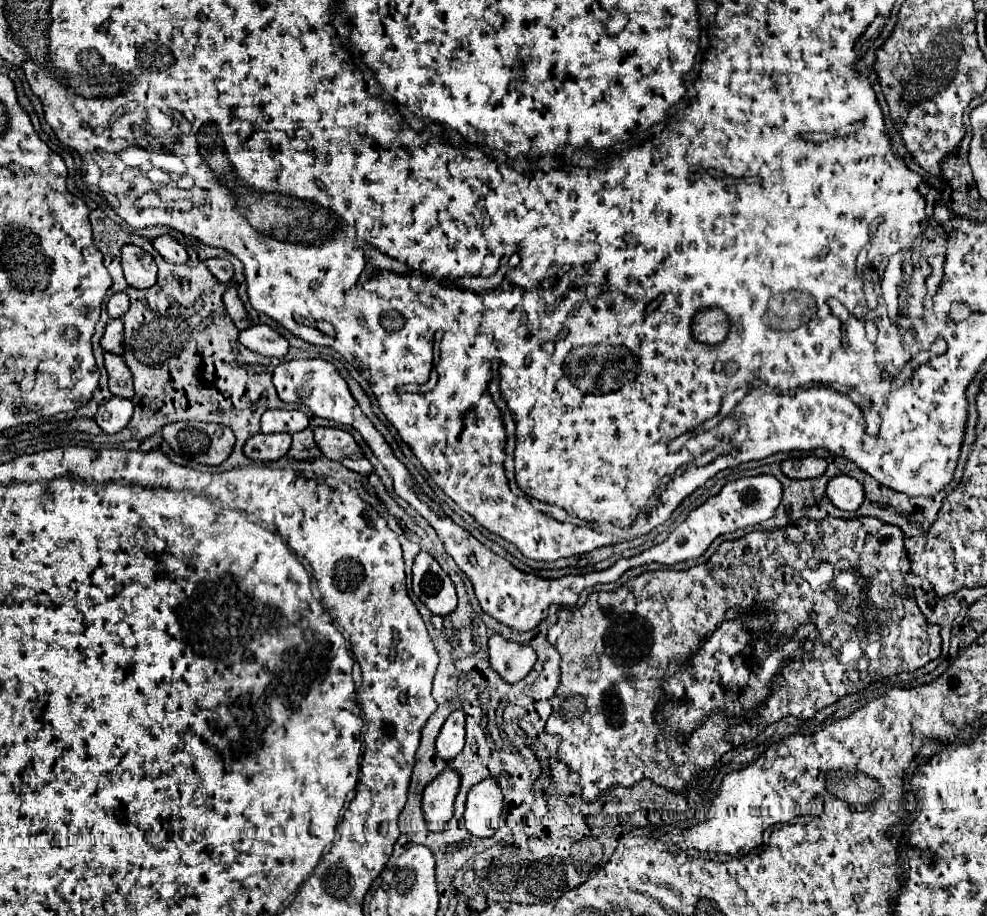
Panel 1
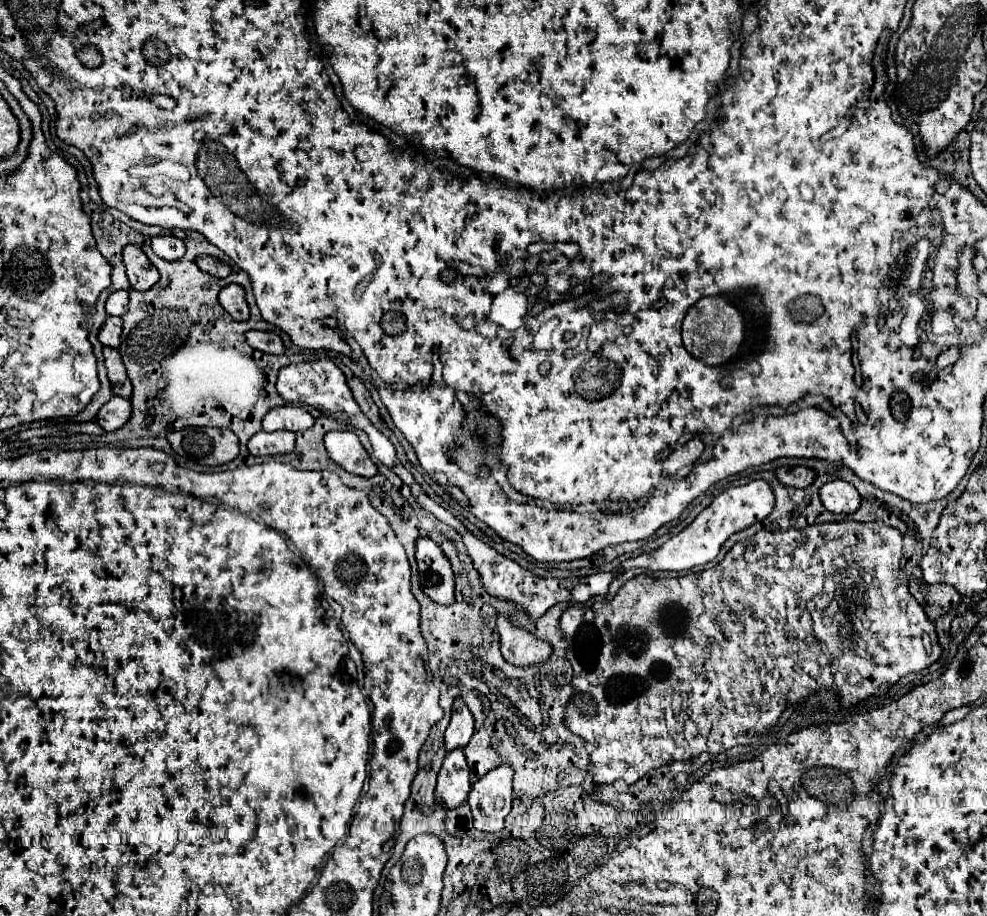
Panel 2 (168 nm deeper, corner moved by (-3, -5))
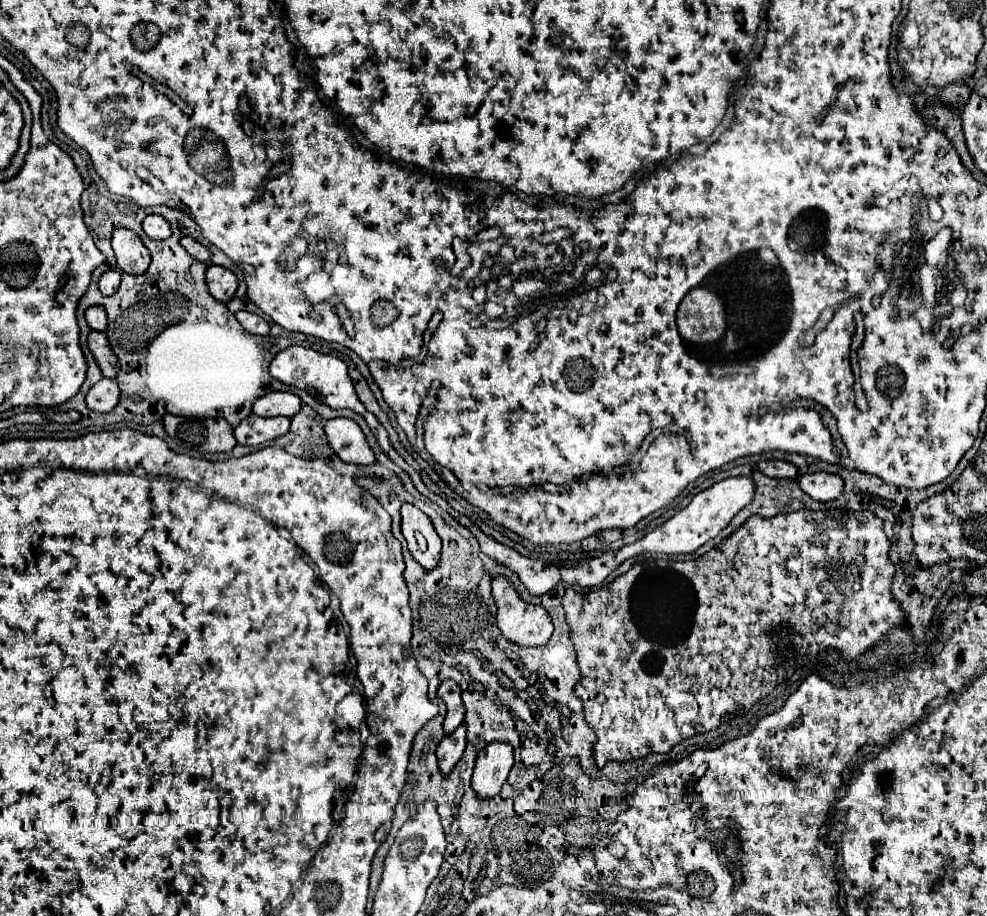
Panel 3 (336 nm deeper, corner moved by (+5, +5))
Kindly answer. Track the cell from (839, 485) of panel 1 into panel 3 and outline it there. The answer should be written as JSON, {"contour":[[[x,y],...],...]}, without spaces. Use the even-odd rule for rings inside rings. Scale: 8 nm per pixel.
{"contour":[[[814,472],[814,474],[802,474],[798,478],[800,488],[812,496],[814,500],[820,502],[830,502],[836,500],[838,496],[842,496],[844,492],[844,484],[842,478],[836,474],[828,474],[828,472]]]}

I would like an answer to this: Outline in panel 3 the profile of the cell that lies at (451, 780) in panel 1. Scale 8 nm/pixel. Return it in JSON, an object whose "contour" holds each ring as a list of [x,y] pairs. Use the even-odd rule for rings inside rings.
{"contour":[[[460,724],[452,734],[444,736],[436,748],[438,756],[438,768],[442,776],[448,776],[456,762],[462,758],[462,752],[466,748],[466,726]]]}

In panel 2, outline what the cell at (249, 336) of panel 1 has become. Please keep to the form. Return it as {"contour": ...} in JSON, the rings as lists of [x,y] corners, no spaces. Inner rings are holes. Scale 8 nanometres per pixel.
{"contour":[[[248,330],[246,340],[252,348],[266,352],[266,354],[284,354],[282,338],[276,332],[262,332],[262,330]]]}

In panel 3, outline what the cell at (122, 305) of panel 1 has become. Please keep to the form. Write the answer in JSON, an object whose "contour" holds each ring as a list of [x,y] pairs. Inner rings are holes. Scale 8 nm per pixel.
{"contour":[[[108,270],[106,274],[102,274],[102,278],[98,282],[100,292],[104,296],[112,296],[118,290],[118,284],[120,284],[120,272],[118,270]]]}

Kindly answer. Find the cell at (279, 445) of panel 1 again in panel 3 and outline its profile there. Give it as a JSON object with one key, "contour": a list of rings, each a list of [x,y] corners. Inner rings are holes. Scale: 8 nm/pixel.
{"contour":[[[252,414],[234,428],[234,436],[236,436],[238,444],[262,446],[264,442],[284,436],[288,430],[290,430],[290,418],[286,418],[286,416],[260,418],[260,416]]]}

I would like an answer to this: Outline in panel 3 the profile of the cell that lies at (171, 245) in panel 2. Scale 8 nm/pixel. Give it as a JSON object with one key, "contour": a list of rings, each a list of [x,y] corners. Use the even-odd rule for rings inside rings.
{"contour":[[[146,216],[144,222],[144,232],[148,234],[148,238],[154,238],[154,240],[166,240],[172,236],[172,230],[170,230],[170,224],[162,218],[162,216]]]}

